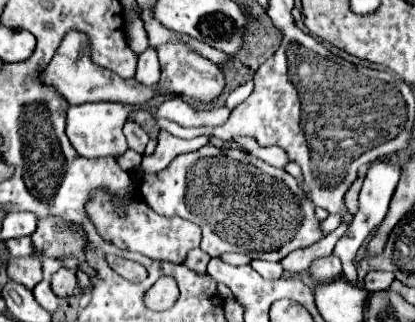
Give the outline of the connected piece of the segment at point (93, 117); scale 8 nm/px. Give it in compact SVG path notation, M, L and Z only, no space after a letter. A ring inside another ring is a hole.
M84 103L84 105L74 105L68 107L66 111L66 135L72 143L72 147L82 155L82 157L120 157L126 149L126 137L122 133L124 121L132 111L140 109L139 106L120 105L120 103Z

